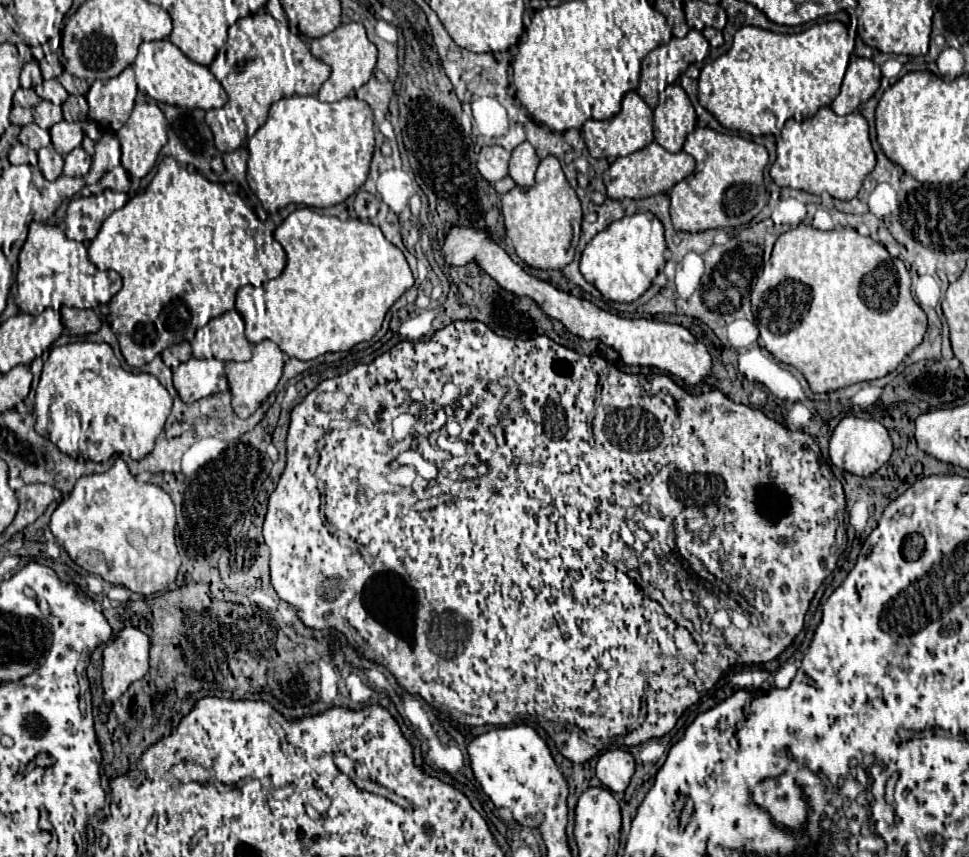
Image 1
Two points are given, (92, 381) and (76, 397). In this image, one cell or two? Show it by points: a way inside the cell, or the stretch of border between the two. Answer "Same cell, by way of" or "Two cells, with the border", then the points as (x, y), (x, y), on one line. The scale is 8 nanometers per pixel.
Same cell, by way of (86, 393)

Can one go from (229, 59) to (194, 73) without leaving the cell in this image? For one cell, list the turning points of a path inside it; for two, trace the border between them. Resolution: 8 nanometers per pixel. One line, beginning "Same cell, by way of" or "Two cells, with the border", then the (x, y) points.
Two cells, with the border (205, 111), (220, 109), (228, 100), (226, 90), (224, 90), (216, 76), (212, 74), (209, 66)

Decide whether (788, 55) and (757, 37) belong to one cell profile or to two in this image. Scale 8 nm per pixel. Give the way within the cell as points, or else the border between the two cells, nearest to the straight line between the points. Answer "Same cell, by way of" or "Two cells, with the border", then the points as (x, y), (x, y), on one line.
Same cell, by way of (779, 52), (772, 41)

